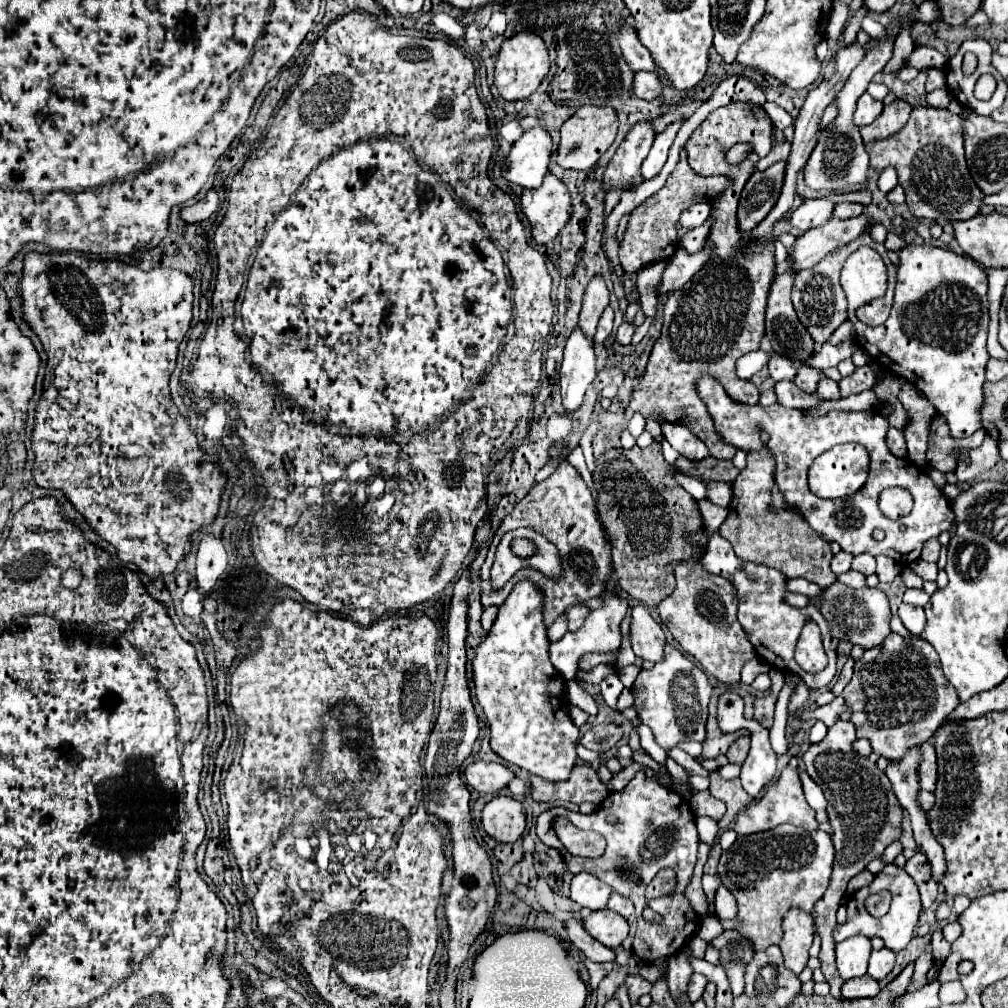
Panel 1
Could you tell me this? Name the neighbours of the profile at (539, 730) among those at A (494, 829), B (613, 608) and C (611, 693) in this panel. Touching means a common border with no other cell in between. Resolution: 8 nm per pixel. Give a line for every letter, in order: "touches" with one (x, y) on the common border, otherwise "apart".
A: apart
B: touches (554, 664)
C: apart

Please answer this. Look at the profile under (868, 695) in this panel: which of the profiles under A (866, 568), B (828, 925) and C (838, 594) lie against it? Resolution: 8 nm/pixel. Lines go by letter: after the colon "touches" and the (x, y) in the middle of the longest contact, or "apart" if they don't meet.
A: apart
B: touches (855, 727)
C: touches (880, 643)

